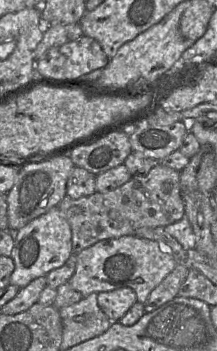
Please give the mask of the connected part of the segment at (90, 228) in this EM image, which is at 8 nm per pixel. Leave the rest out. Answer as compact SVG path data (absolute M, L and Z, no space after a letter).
M160 164L146 174L132 176L125 184L109 192L95 192L79 199L66 195L58 207L71 228L73 254L101 240L134 235L139 228L165 227L185 215L180 172Z

